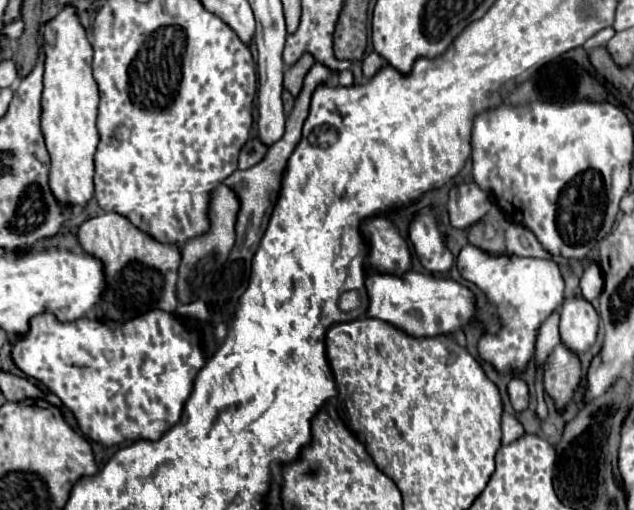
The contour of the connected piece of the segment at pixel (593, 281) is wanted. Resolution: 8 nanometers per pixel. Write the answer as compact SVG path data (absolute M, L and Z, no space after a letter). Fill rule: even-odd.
M591 264L591 266L585 270L583 278L581 278L581 292L583 292L583 296L585 296L587 300L593 300L593 298L597 298L597 296L601 294L601 290L603 290L601 272L599 272L599 268L597 268L595 264Z

